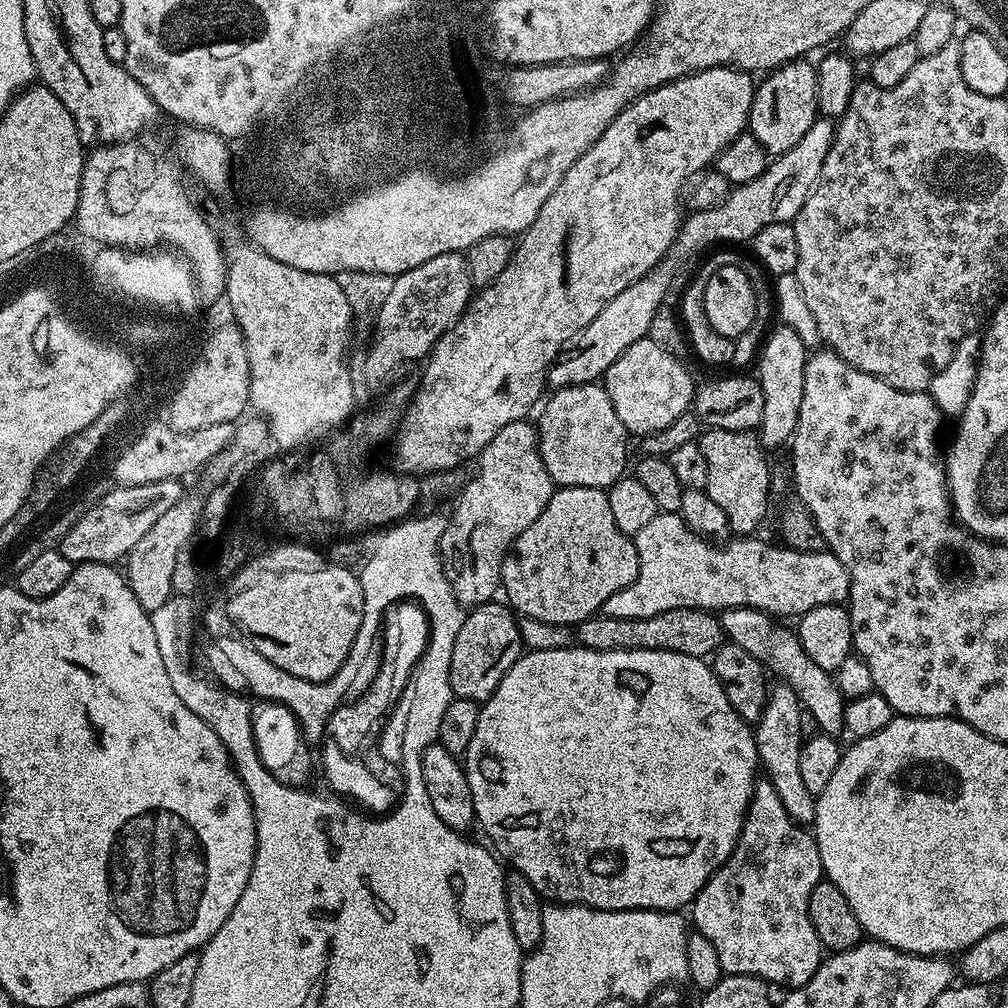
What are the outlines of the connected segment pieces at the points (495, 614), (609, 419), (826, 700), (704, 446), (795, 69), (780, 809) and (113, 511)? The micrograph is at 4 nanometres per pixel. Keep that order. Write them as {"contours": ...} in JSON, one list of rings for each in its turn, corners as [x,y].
{"contours":[[[[489,602],[480,604],[465,615],[462,626],[458,630],[458,638],[454,638],[454,650],[450,650],[450,686],[453,697],[461,700],[483,702],[490,699],[498,682],[518,662],[525,651],[520,633],[520,620],[514,615],[513,609],[507,603]]],[[[603,383],[575,384],[569,388],[557,388],[551,394],[553,396],[549,395],[539,409],[538,435],[540,457],[553,485],[562,488],[590,486],[607,490],[625,475],[624,463],[628,460],[630,433],[618,419],[614,402],[610,402]]],[[[727,608],[721,611],[719,617],[725,637],[746,650],[771,673],[773,671],[777,679],[788,684],[800,700],[801,707],[814,717],[817,729],[823,735],[839,737],[843,733],[846,701],[838,691],[833,675],[811,661],[802,648],[799,635],[793,629],[790,631],[776,626],[775,619],[769,613],[756,608]]],[[[708,428],[699,437],[698,443],[702,454],[706,454],[706,491],[709,498],[722,509],[722,514],[726,514],[728,527],[733,533],[755,533],[755,528],[763,522],[768,512],[768,491],[772,488],[764,445],[751,431],[725,428]]],[[[801,58],[769,71],[764,81],[756,84],[756,97],[748,115],[747,131],[764,147],[769,157],[781,156],[790,146],[801,141],[806,130],[814,126],[818,118],[818,68]]],[[[757,779],[748,804],[748,814],[744,818],[744,829],[740,832],[732,857],[710,877],[692,901],[691,923],[695,931],[714,942],[718,962],[722,962],[725,973],[759,976],[772,986],[788,984],[789,989],[800,988],[814,978],[822,963],[822,945],[810,922],[810,890],[818,886],[821,878],[820,851],[815,835],[786,814],[786,806],[782,806],[782,798],[778,798],[778,790],[771,781]]],[[[159,480],[158,482],[146,482],[142,486],[112,486],[112,489],[97,502],[93,508],[88,508],[72,525],[68,528],[68,533],[58,541],[58,547],[65,558],[72,561],[73,565],[78,564],[112,564],[116,560],[123,561],[129,552],[134,550],[134,546],[154,526],[157,518],[171,508],[173,504],[181,499],[180,480]]]]}

